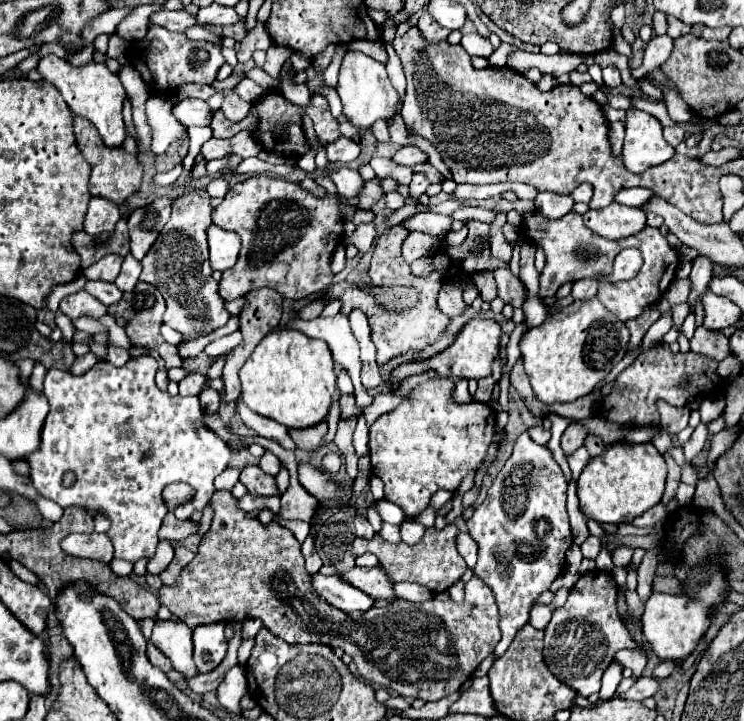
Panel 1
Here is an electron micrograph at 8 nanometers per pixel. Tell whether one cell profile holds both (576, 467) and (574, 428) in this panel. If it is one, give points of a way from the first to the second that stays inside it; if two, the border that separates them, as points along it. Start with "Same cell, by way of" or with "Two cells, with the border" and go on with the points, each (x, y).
Two cells, with the border (568, 458), (569, 455), (572, 455), (577, 449), (579, 449), (579, 447), (584, 446)

